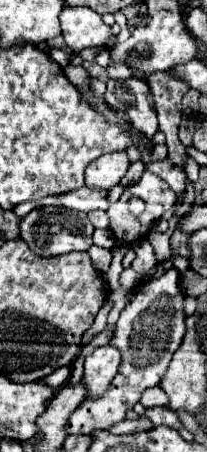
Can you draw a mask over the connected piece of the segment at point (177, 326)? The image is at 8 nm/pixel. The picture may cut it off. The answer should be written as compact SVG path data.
M172 268L164 276L144 282L134 290L134 298L122 310L114 338L110 340L110 344L120 346L122 352L122 364L118 368L118 374L100 398L86 398L76 408L66 426L68 434L92 434L124 420L126 412L140 400L142 392L150 386L160 384L172 360L172 354L178 350L186 330L186 314L182 312L182 300L184 294L178 286L178 272Z

